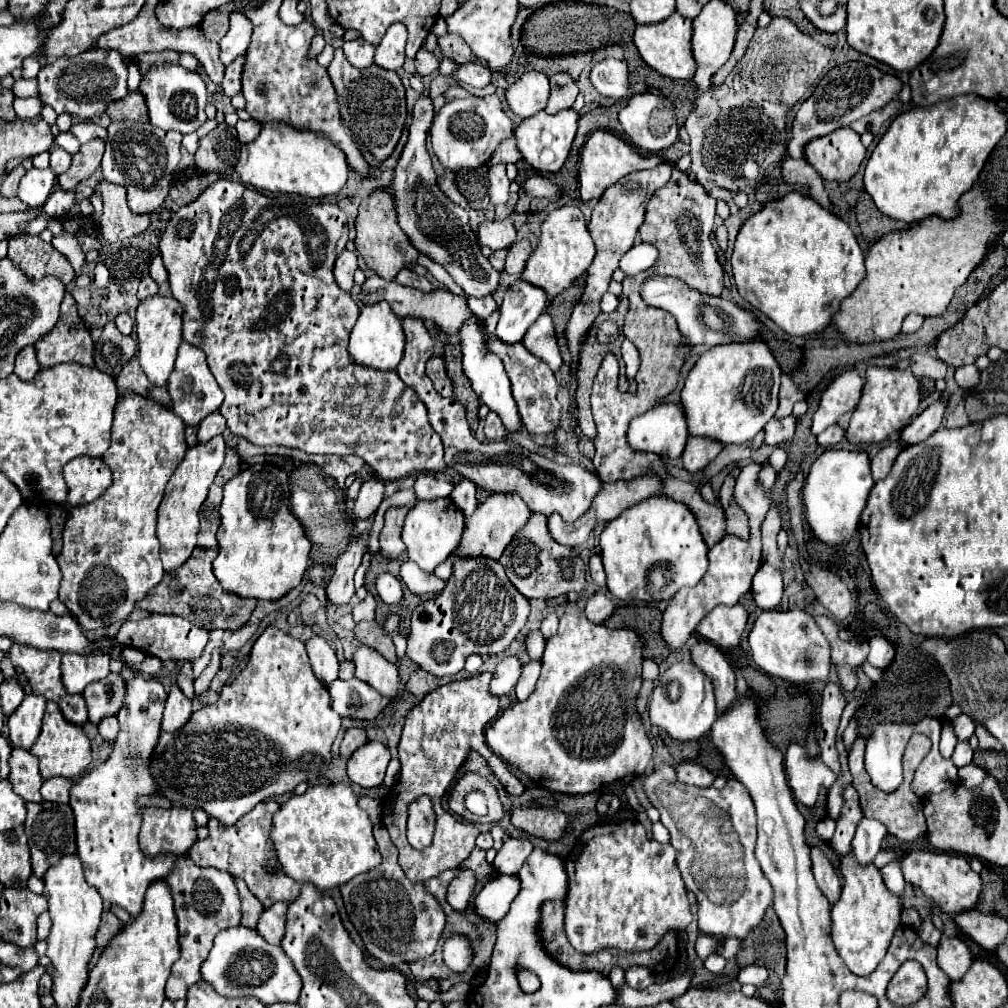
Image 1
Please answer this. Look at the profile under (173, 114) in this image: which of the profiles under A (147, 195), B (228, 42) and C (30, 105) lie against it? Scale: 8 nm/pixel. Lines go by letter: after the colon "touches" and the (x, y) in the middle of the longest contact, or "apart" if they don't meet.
A: touches (166, 130)
B: apart
C: apart

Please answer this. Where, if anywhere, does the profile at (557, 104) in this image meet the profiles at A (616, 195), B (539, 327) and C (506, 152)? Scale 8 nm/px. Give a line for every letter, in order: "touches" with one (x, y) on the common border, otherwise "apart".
A: apart
B: apart
C: apart

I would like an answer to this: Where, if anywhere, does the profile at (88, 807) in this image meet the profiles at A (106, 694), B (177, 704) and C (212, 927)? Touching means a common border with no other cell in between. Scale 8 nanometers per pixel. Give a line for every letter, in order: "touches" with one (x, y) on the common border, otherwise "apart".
A: touches (122, 699)
B: touches (163, 711)
C: touches (171, 868)

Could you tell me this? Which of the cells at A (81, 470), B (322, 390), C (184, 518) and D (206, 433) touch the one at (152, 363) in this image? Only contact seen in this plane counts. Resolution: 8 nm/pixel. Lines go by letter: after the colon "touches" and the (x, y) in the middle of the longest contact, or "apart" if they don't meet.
A: apart
B: touches (181, 315)
C: apart
D: apart

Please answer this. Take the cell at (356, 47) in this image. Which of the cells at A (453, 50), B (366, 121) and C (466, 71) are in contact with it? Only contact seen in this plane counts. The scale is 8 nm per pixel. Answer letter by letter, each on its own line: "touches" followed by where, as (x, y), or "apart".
A: apart
B: touches (351, 64)
C: apart

